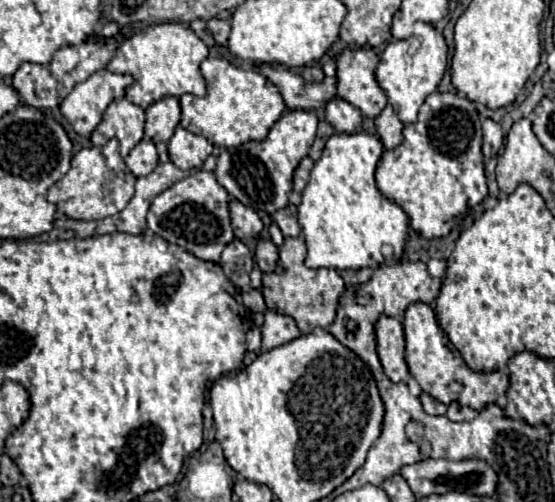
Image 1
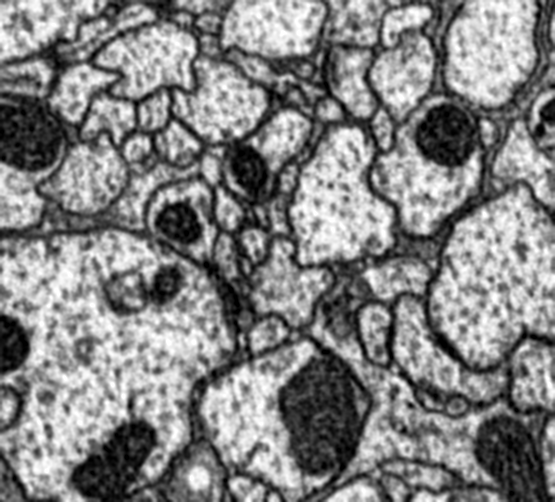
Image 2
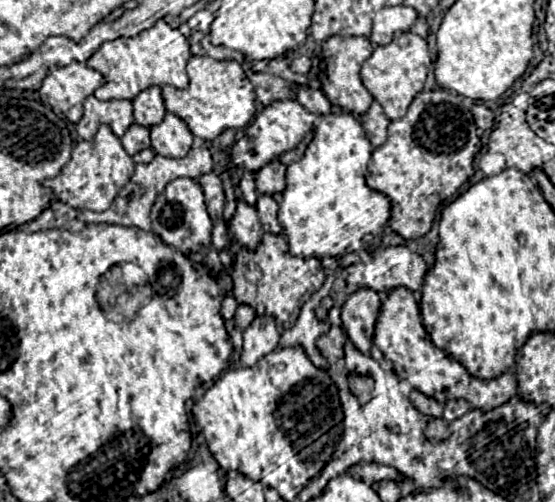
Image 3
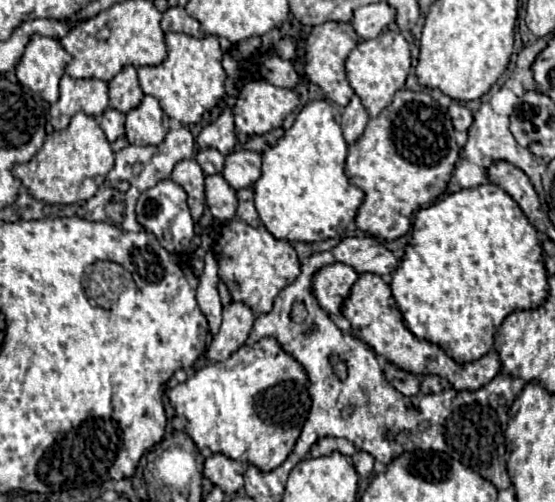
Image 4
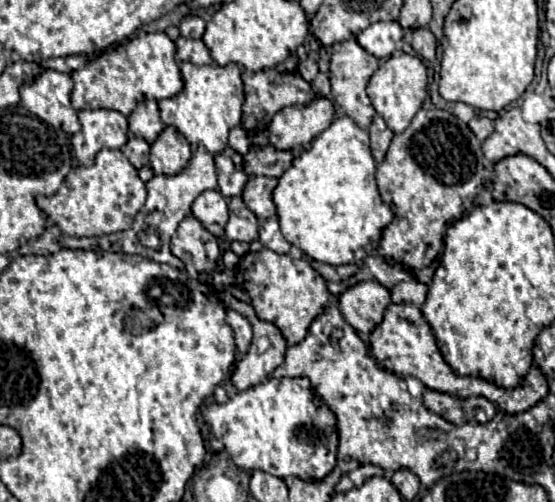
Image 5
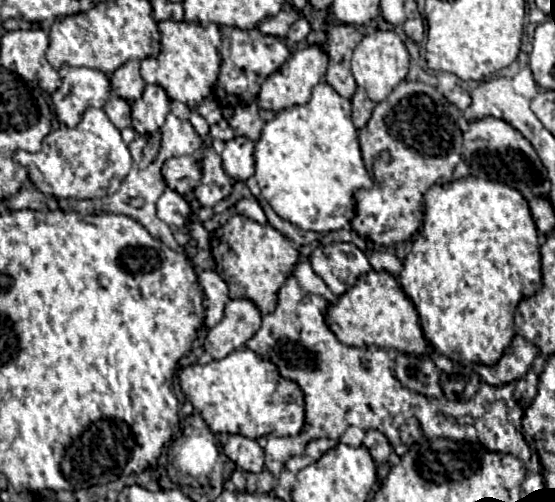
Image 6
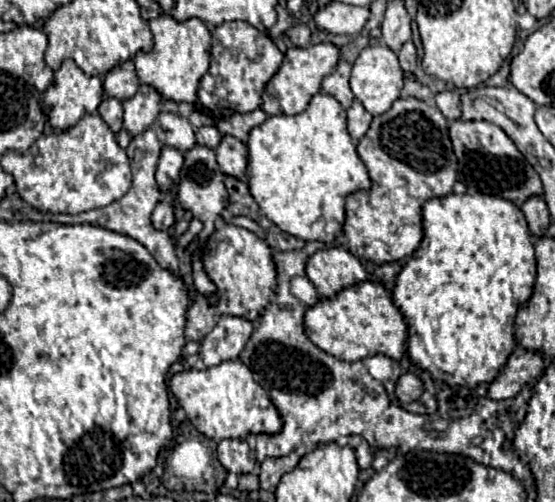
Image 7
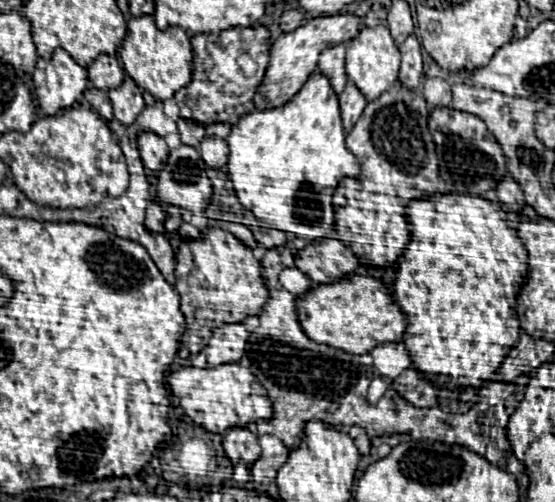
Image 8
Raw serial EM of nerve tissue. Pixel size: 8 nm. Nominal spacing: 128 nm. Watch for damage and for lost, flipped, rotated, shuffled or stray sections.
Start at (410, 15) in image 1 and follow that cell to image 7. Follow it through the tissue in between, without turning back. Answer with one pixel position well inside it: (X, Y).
(339, 19)

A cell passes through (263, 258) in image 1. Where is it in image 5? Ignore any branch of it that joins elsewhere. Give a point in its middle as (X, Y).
(243, 227)

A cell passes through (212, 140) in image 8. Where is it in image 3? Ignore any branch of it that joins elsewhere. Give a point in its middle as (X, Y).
(271, 179)

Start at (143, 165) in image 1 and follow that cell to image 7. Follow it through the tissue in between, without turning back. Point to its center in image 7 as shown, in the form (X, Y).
(112, 111)

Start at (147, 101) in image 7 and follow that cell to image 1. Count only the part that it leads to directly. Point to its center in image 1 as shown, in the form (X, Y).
(188, 151)

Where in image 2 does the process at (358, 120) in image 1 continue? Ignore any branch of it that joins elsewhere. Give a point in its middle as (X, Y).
(329, 111)

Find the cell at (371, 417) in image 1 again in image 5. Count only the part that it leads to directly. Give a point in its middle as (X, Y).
(283, 426)

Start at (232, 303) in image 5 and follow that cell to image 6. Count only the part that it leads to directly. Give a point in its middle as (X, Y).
(241, 319)

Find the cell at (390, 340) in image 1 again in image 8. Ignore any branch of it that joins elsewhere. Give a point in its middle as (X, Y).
(330, 261)

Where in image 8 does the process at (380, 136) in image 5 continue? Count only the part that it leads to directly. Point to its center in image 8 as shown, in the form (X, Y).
(353, 104)

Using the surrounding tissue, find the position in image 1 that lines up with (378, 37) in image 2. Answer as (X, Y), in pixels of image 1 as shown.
(383, 31)

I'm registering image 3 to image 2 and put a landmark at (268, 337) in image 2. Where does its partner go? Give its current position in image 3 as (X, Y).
(266, 341)

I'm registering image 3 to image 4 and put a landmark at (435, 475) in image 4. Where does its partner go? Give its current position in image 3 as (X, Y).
(459, 495)

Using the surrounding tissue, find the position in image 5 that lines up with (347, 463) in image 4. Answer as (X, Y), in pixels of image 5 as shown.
(395, 493)

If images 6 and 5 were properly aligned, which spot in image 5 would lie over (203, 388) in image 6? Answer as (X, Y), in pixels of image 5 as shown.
(223, 421)

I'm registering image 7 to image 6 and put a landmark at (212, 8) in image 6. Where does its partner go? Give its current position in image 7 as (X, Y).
(211, 16)

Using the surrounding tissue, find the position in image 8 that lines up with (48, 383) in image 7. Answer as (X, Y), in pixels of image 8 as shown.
(49, 379)

